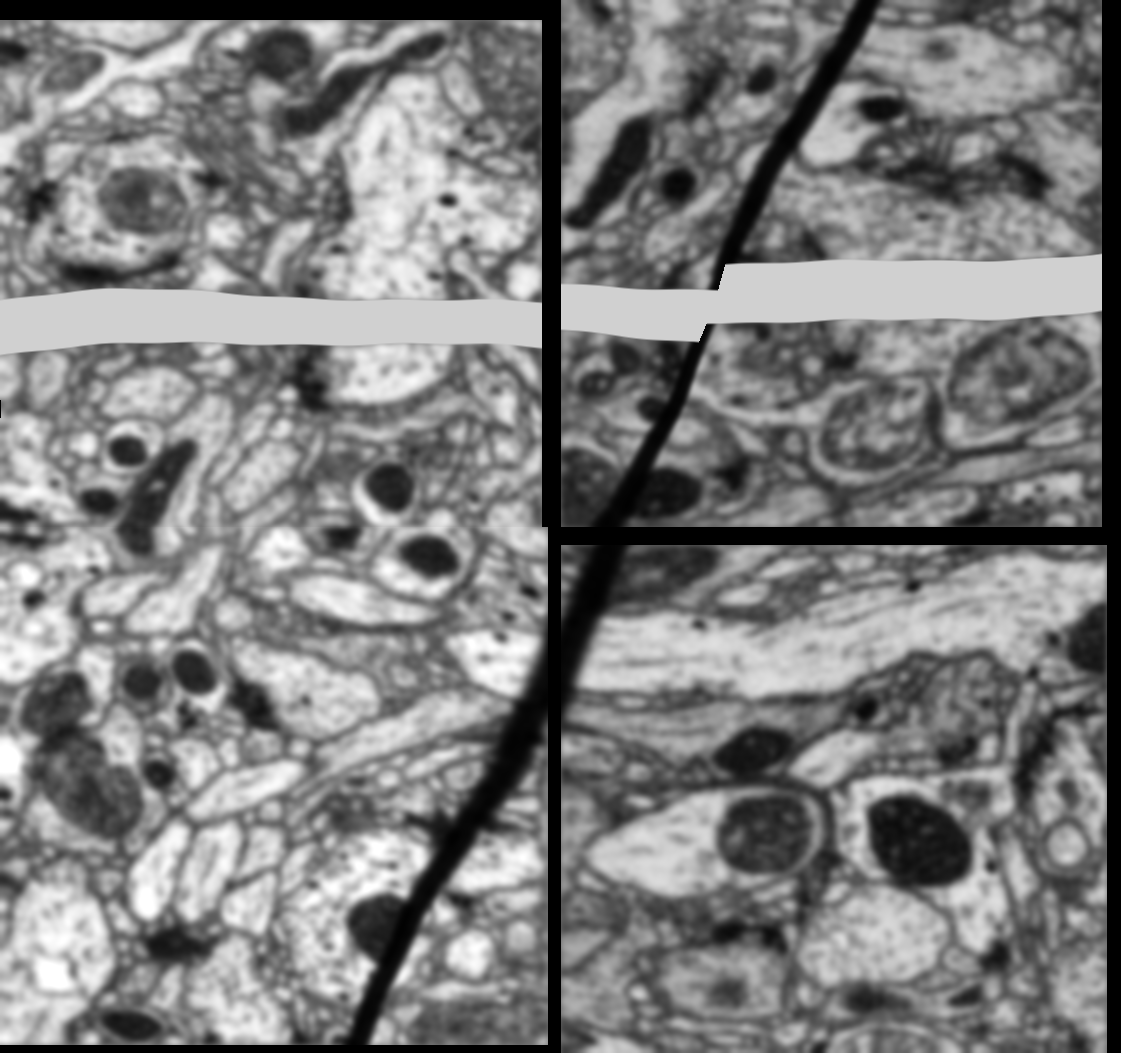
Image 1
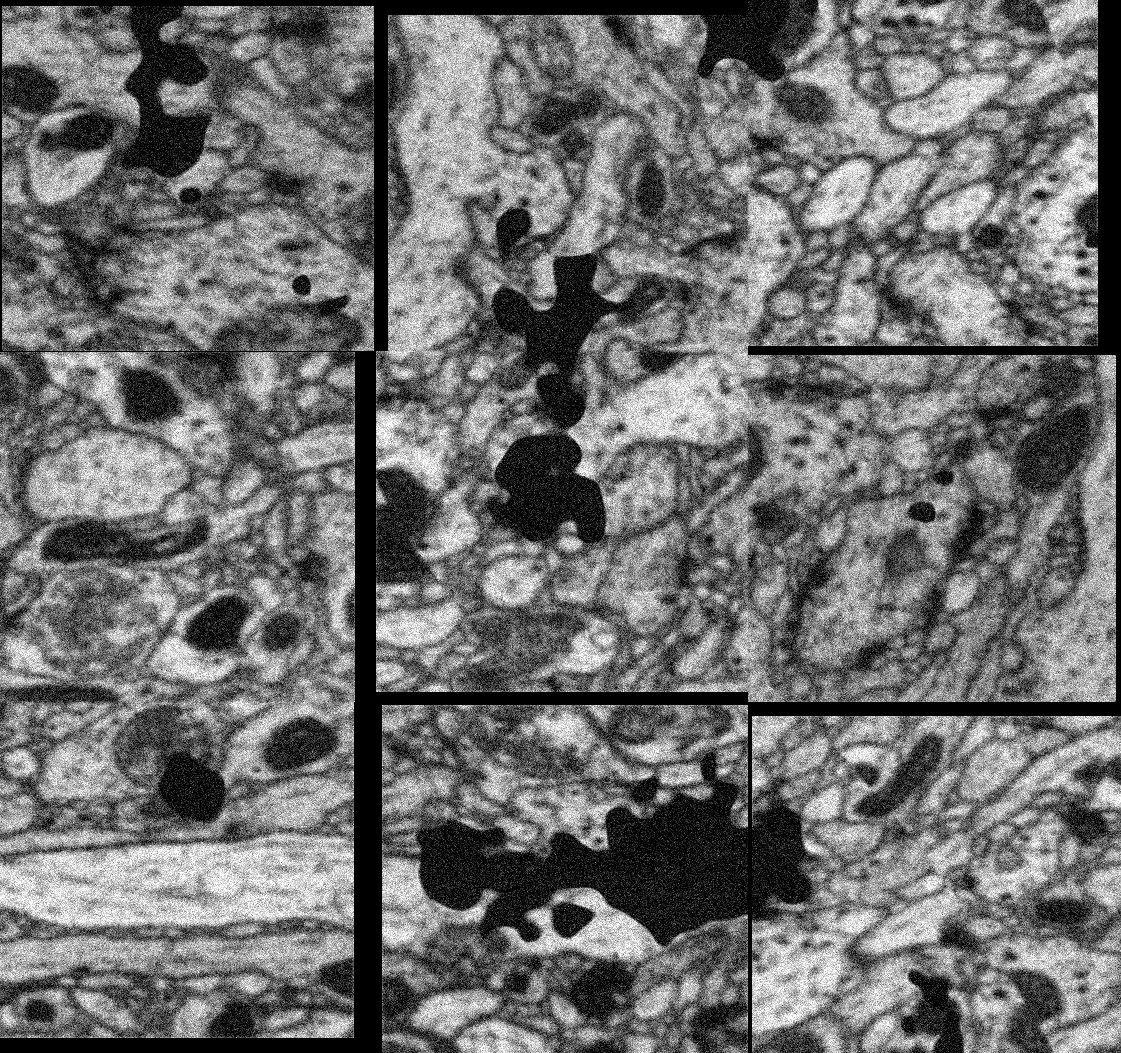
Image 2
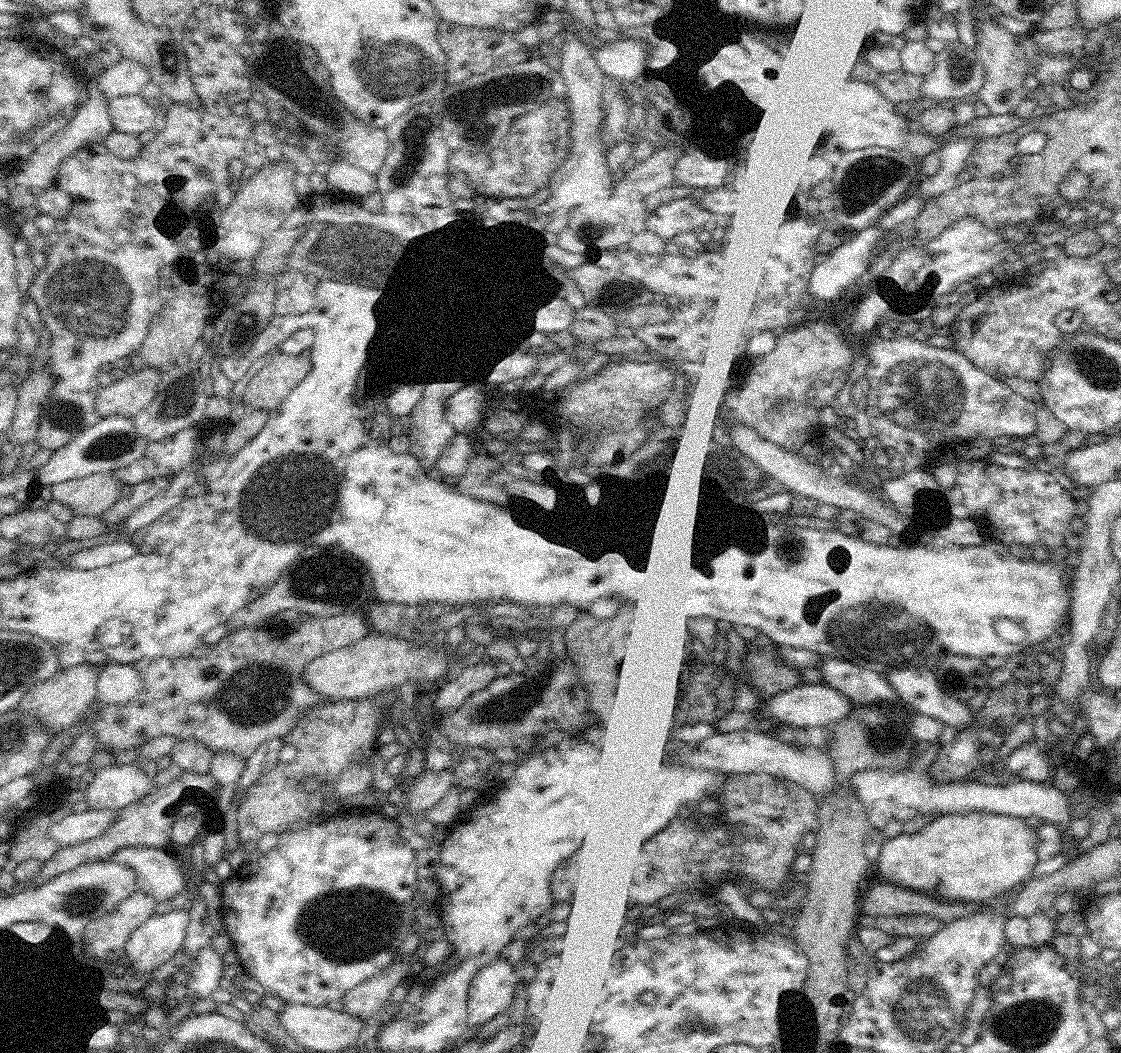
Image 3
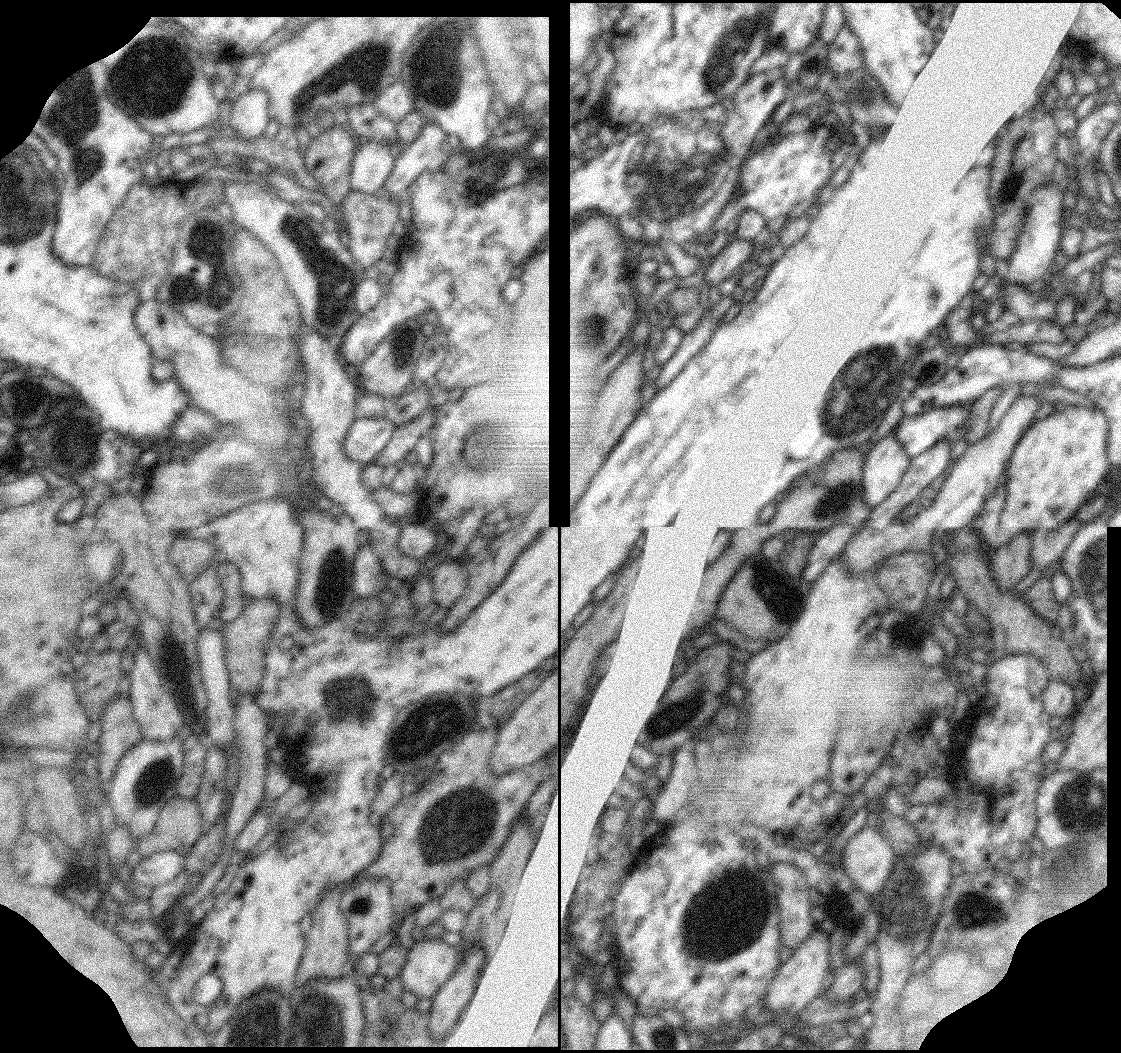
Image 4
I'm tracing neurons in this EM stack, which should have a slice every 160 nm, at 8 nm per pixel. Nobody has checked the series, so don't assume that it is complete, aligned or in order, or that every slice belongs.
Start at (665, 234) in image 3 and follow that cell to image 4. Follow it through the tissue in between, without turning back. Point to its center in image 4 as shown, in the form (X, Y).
(371, 219)

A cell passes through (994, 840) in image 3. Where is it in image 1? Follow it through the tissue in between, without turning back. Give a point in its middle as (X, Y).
(881, 935)

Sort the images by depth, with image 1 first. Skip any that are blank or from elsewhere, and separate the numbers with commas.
1, 2, 4, 3

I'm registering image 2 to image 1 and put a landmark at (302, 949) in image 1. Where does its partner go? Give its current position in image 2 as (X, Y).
(1028, 241)

